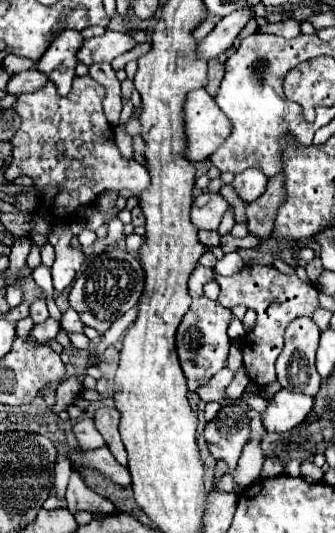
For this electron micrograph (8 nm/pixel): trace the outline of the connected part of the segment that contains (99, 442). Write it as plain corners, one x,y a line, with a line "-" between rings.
89,417
81,419
81,421
73,427
73,433
75,433
79,445
81,445
85,451
97,449
97,447
103,447
103,445
105,445
101,433
95,429
95,425
93,425
93,421
91,421

